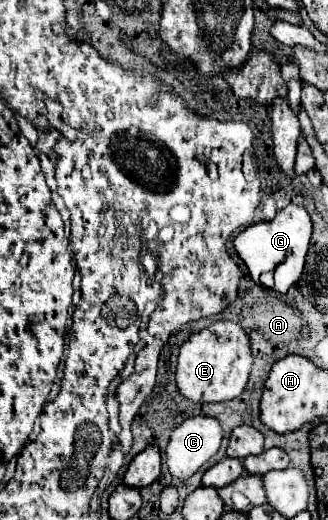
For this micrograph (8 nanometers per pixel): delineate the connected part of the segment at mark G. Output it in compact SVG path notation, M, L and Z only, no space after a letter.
M288 205L288 207L280 209L272 221L264 221L264 223L246 227L240 235L234 237L232 247L238 253L238 257L244 261L244 265L248 267L248 273L254 283L258 283L258 277L262 273L274 271L274 279L276 279L274 291L286 293L290 289L288 285L294 285L302 275L310 235L312 235L312 221L310 221L306 209L300 205Z

